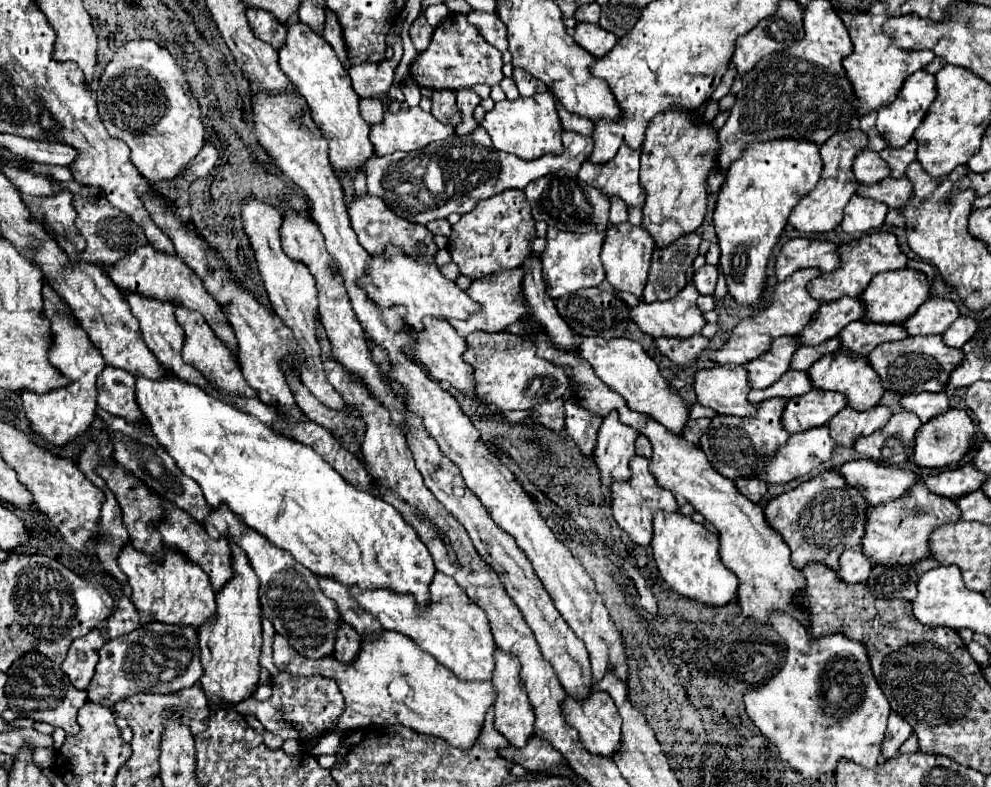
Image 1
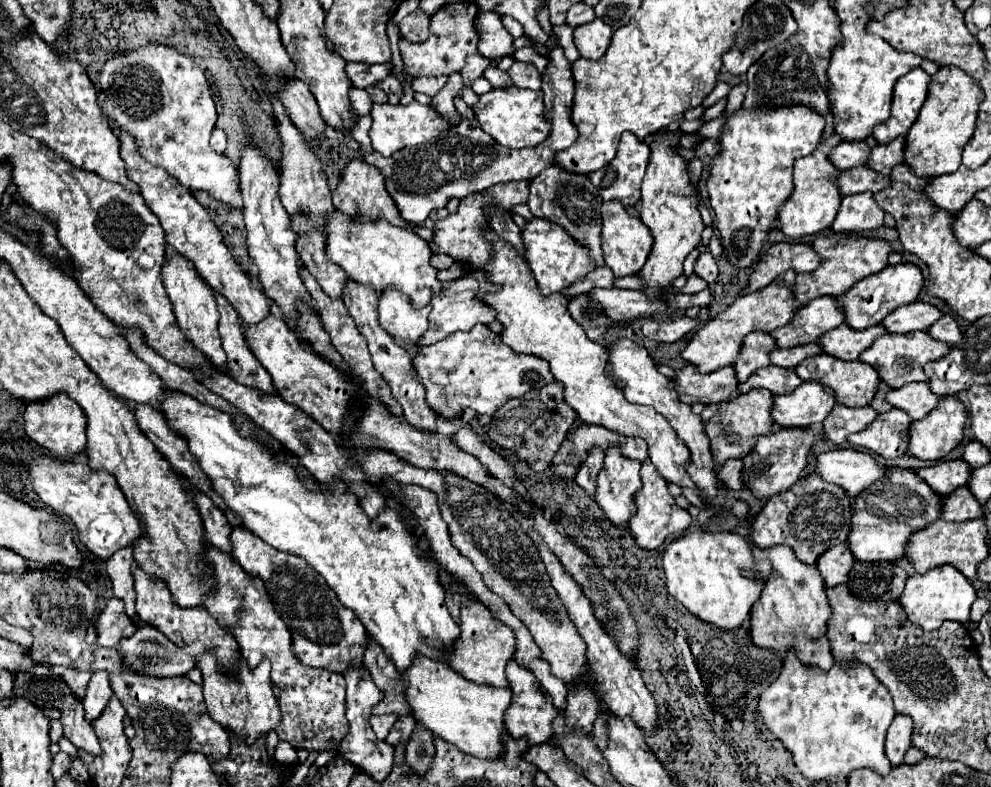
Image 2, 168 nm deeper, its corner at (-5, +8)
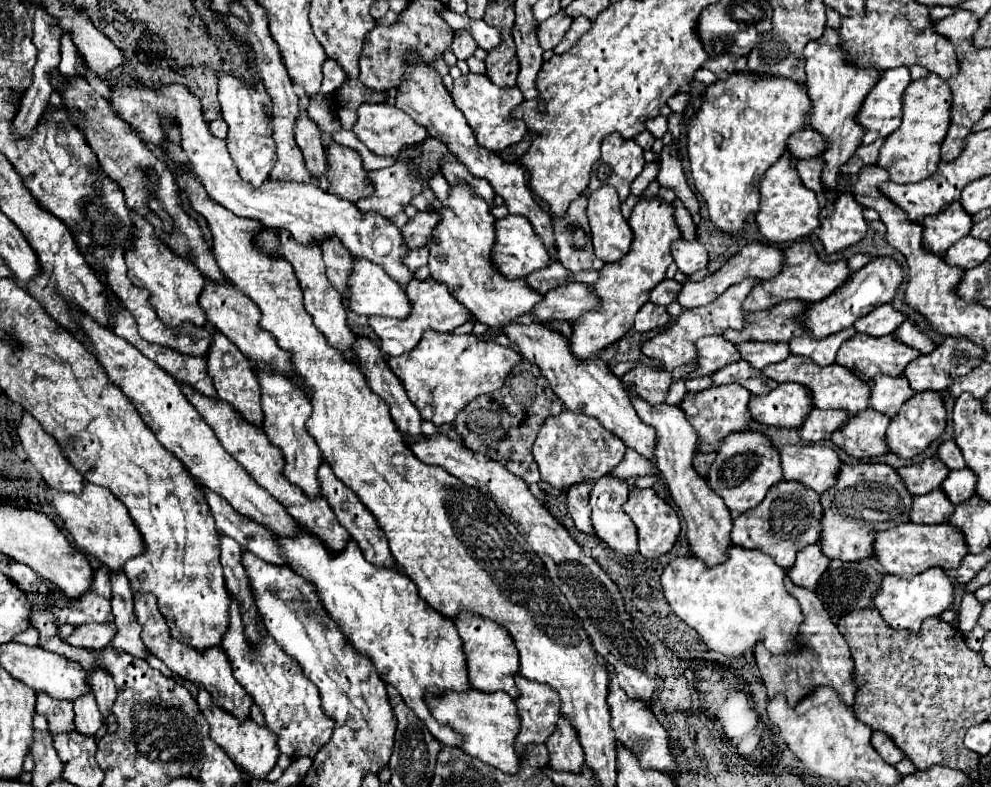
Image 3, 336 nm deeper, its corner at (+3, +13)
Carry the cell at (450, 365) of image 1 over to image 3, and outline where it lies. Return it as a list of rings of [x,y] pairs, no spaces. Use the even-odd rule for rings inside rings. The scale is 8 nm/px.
[[[355,259],[353,273],[349,279],[349,301],[351,301],[351,311],[357,315],[379,315],[379,317],[395,317],[395,319],[407,319],[411,315],[411,301],[407,299],[407,293],[403,287],[393,283],[389,275],[375,263],[367,259]]]

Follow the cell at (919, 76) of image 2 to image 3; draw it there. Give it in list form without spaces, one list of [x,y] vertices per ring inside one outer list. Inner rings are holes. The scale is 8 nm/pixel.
[[[897,67],[887,69],[879,83],[869,91],[859,111],[859,123],[865,127],[863,145],[869,145],[879,137],[889,137],[901,125],[903,91],[909,83],[909,69]]]

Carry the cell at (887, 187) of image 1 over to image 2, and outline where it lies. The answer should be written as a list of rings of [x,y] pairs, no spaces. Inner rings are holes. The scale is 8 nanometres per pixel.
[[[855,166],[849,170],[839,170],[837,176],[837,186],[841,196],[847,194],[859,194],[859,192],[879,192],[883,188],[887,188],[889,180],[887,176],[879,176],[877,172],[871,172],[869,168],[863,166]]]

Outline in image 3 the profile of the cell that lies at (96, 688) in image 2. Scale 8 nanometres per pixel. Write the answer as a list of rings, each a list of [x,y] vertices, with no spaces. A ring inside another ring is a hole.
[[[81,695],[75,699],[75,729],[83,735],[95,735],[103,725],[103,717],[97,709],[95,695]]]

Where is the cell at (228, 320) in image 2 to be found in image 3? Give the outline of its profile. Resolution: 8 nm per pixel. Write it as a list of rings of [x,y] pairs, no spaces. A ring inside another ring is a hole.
[[[213,331],[211,351],[207,355],[207,371],[213,379],[213,385],[217,389],[219,399],[233,405],[249,423],[261,425],[263,423],[263,411],[261,411],[261,387],[259,379],[249,363],[249,359],[219,331]]]

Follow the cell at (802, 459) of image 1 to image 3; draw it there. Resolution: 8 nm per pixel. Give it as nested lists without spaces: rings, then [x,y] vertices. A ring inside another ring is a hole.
[[[743,431],[743,433],[731,433],[725,437],[723,445],[717,451],[717,459],[711,465],[709,471],[709,487],[723,497],[725,505],[733,513],[733,517],[757,507],[769,487],[779,483],[783,477],[783,469],[779,463],[779,451],[771,443],[771,439],[757,431]]]

